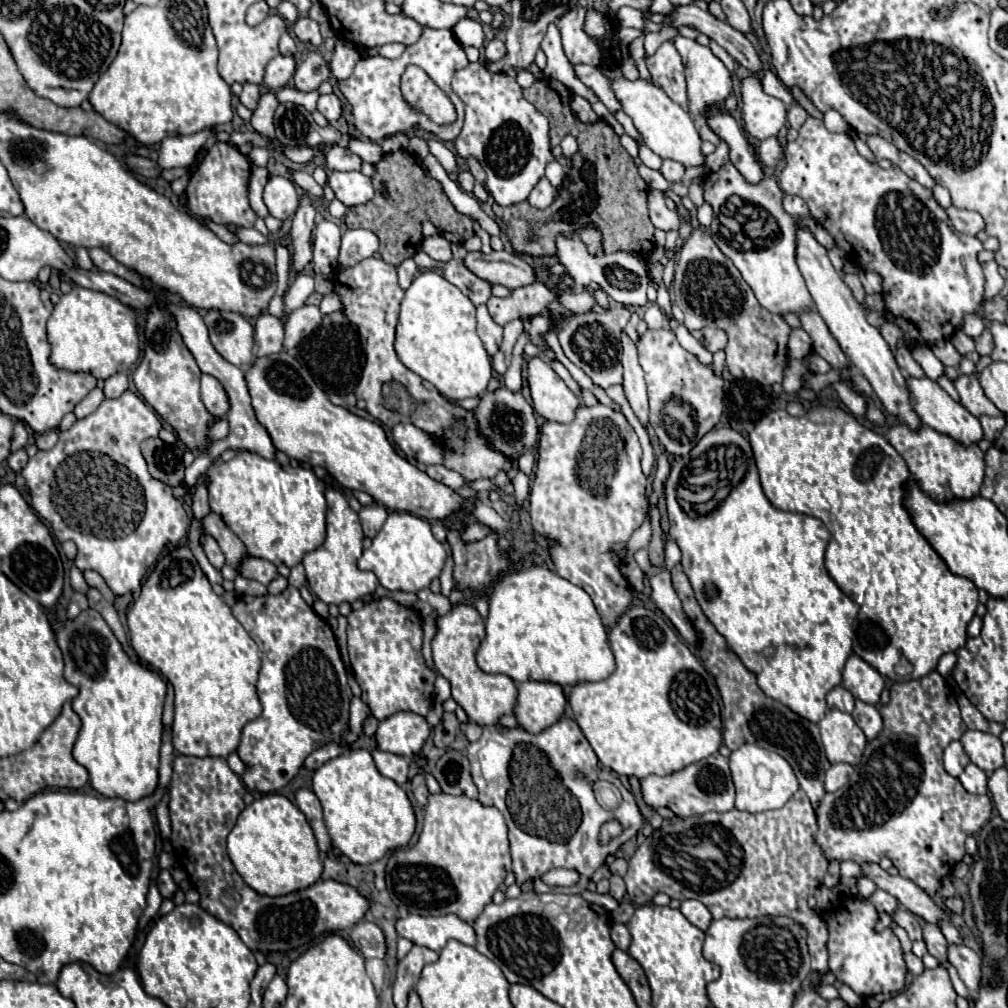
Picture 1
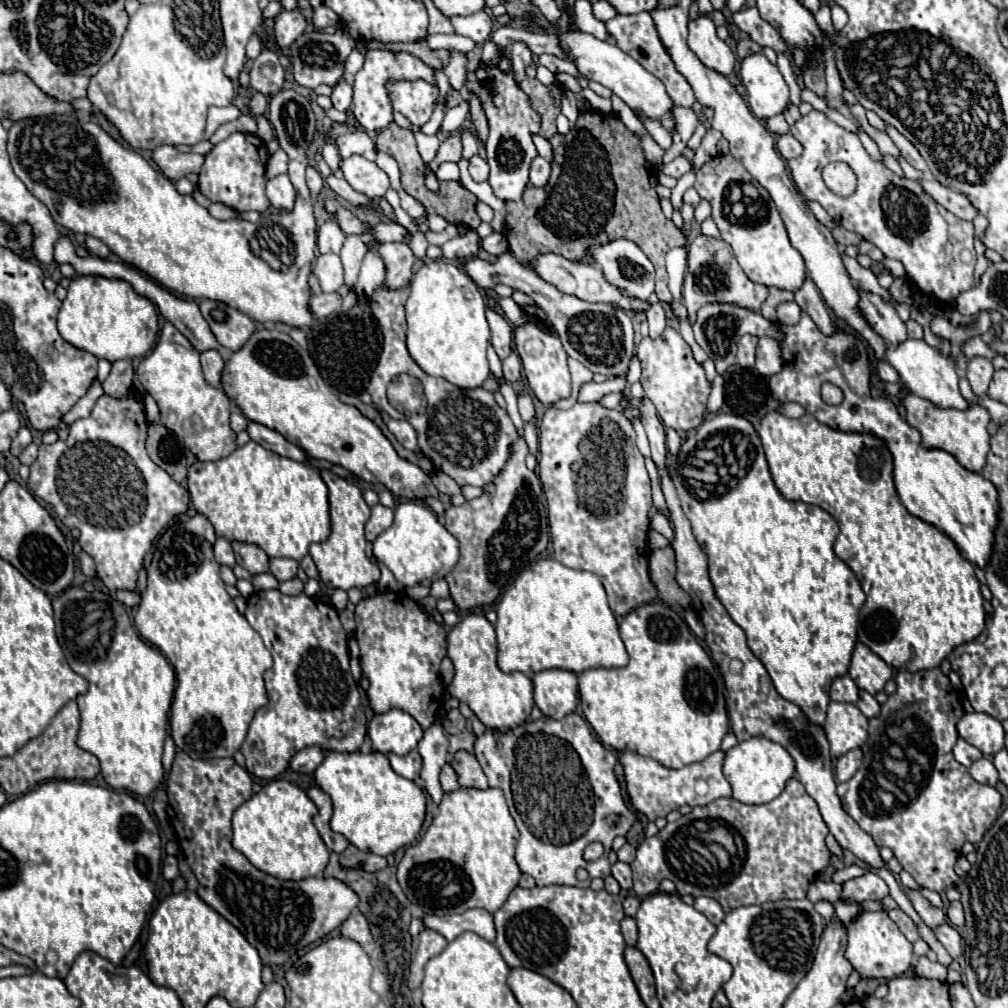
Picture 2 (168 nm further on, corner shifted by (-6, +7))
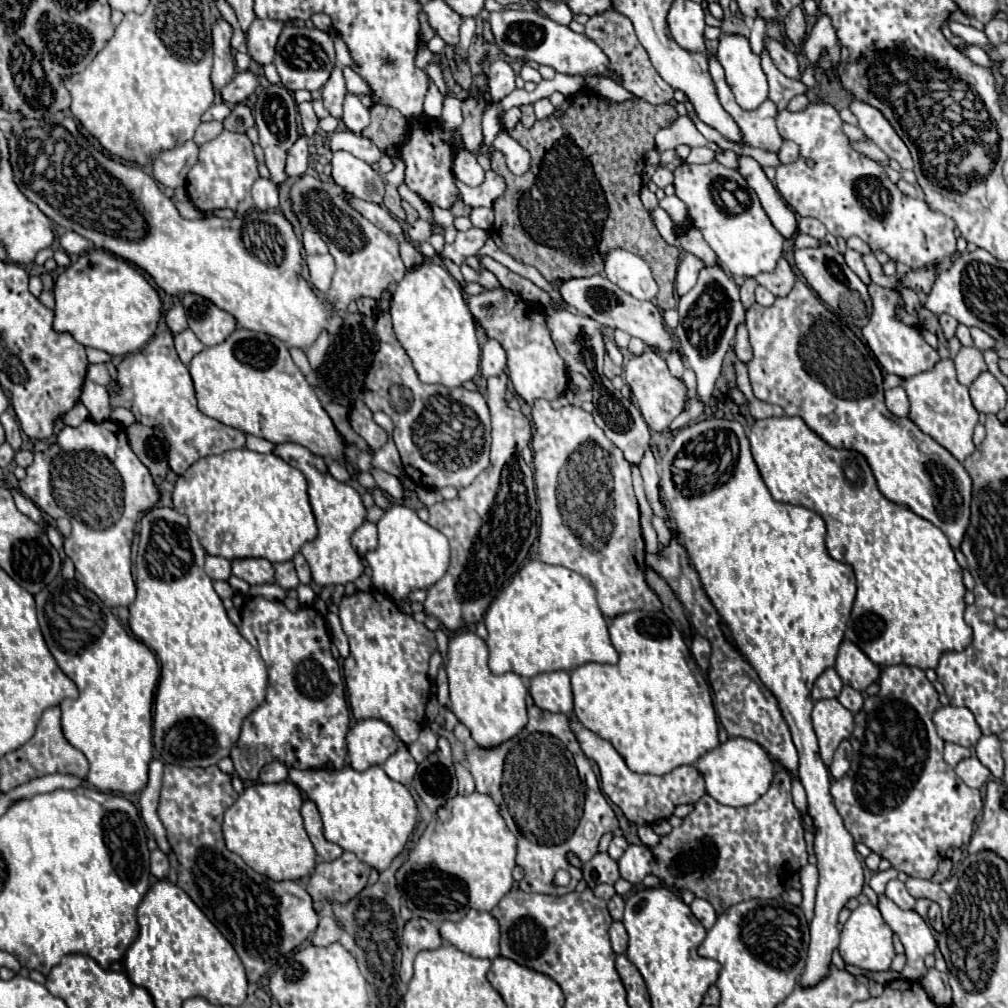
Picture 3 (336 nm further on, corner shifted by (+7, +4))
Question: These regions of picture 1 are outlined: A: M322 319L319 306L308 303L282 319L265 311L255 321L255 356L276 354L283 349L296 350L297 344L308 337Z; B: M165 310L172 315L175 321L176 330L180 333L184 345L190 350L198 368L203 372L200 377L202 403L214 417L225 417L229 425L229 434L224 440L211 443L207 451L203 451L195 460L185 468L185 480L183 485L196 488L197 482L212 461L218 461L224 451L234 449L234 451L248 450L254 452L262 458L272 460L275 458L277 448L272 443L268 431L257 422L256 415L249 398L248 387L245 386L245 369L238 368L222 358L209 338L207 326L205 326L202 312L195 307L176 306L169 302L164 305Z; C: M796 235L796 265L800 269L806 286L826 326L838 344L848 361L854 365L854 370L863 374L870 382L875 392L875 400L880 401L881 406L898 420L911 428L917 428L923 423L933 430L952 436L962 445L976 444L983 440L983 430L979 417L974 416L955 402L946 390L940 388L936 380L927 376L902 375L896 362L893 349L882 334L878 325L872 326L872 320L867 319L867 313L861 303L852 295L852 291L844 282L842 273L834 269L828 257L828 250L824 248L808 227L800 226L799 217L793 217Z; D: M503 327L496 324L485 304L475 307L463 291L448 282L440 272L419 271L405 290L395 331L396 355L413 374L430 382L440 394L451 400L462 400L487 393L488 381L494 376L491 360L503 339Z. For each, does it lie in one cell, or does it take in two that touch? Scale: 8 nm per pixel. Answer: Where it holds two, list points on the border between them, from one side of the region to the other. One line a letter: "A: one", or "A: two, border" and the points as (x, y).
A: two, border (286, 318), (284, 321), (283, 348)
B: two, border (202, 373), (213, 375), (222, 386), (228, 402), (228, 408), (224, 413), (225, 416)
C: two, border (906, 376), (904, 378), (904, 387), (908, 392), (908, 402), (921, 422)
D: two, border (477, 307), (475, 329), (485, 351), (491, 357)

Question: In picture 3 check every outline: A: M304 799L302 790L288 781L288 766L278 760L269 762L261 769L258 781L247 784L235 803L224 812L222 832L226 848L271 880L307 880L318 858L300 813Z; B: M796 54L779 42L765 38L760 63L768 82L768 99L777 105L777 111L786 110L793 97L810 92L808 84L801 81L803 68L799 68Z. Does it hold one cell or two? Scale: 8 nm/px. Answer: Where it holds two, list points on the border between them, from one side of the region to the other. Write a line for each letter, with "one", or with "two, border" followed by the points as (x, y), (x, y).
A: two, border (287, 779), (285, 778), (278, 782), (257, 782)
B: two, border (765, 46), (773, 64), (788, 77), (800, 81)

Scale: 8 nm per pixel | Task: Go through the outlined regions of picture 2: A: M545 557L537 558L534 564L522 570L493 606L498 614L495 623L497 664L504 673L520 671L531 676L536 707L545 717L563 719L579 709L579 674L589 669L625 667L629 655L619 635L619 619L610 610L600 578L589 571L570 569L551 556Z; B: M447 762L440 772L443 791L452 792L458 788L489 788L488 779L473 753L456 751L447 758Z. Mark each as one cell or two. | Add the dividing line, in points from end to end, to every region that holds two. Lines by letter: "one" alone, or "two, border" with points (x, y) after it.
A: two, border (577, 675), (571, 670), (564, 668), (545, 668), (531, 676)
B: two, border (448, 763), (456, 773), (456, 779), (460, 787)

